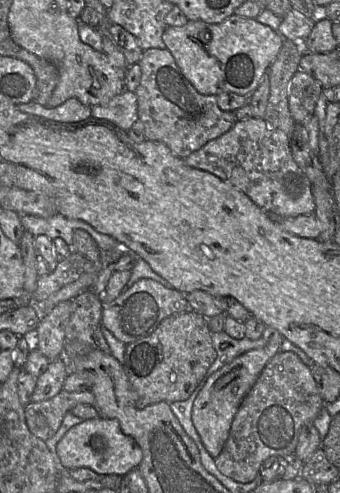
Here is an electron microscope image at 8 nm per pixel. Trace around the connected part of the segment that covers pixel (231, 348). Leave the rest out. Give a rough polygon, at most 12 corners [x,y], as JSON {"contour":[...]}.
{"contour":[[211,332],[216,359],[206,374],[219,370],[247,351],[266,346],[262,337],[237,340]]}

